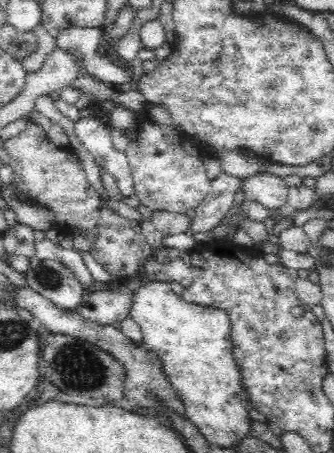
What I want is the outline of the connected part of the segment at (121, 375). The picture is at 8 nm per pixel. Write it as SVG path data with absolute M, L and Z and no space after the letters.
M43 333L41 358L41 379L47 380L56 386L61 396L66 396L62 402L76 404L94 404L95 406L110 405L124 398L125 368L109 352L88 343L88 340L76 339L76 336L68 336L56 333Z

